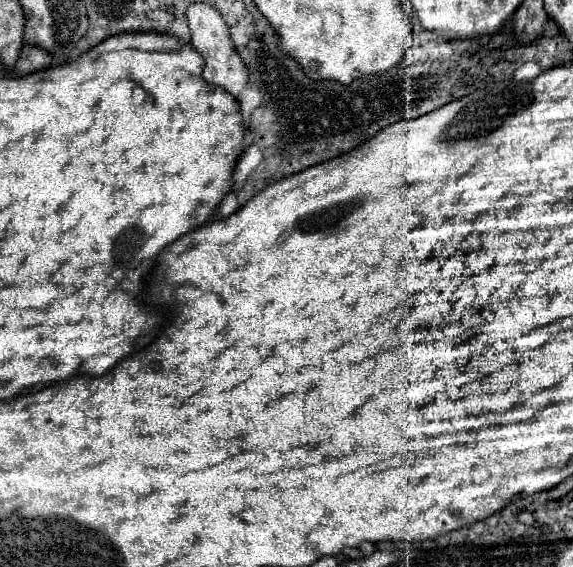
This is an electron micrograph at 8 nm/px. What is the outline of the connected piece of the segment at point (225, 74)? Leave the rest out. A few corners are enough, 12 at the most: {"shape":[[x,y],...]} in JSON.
{"shape":[[188,6],[204,80],[238,98],[248,70],[220,12]]}

